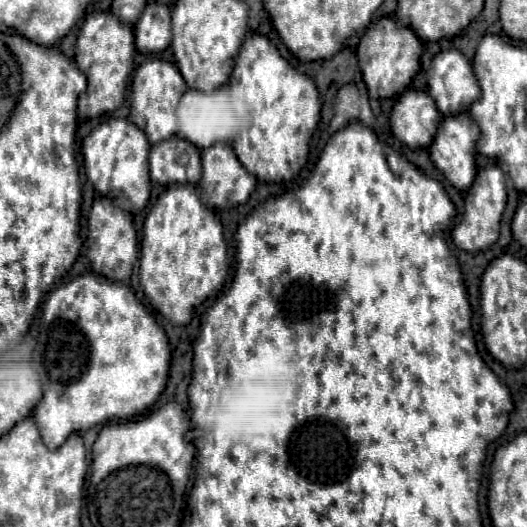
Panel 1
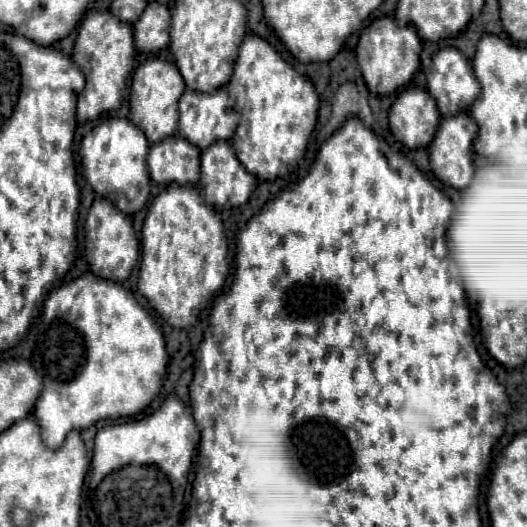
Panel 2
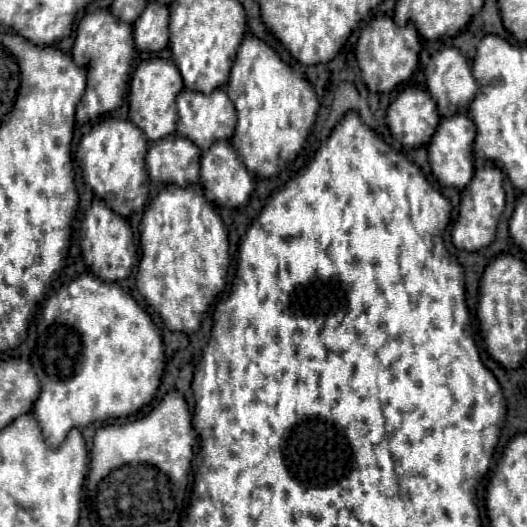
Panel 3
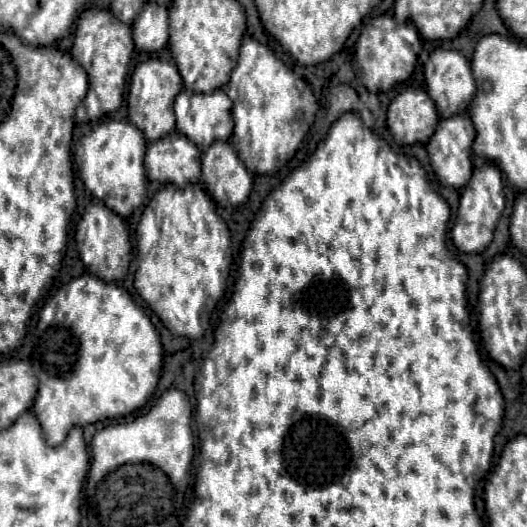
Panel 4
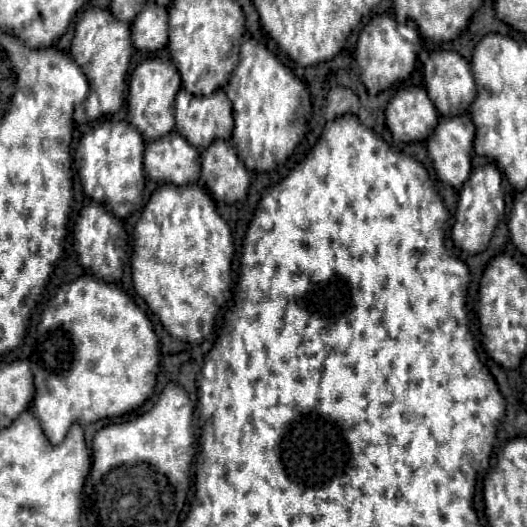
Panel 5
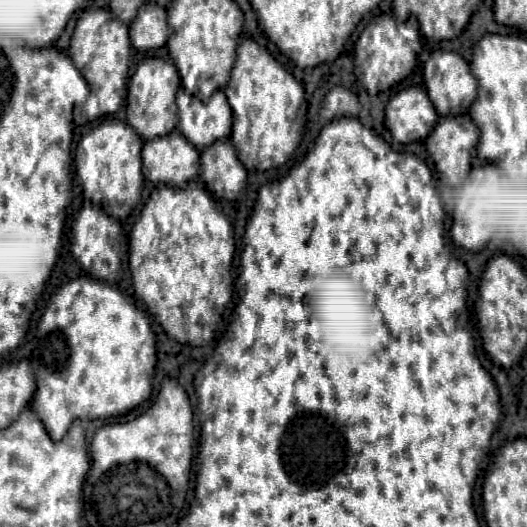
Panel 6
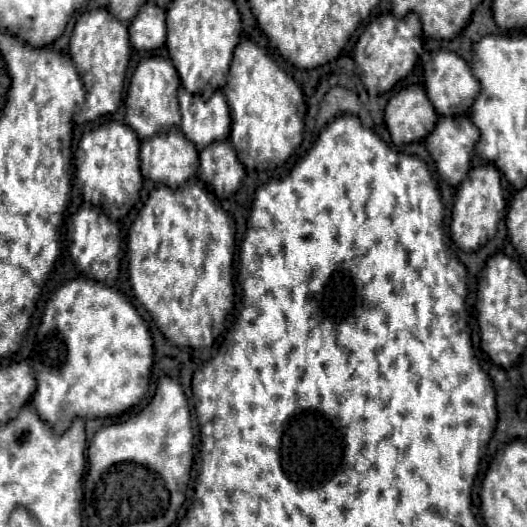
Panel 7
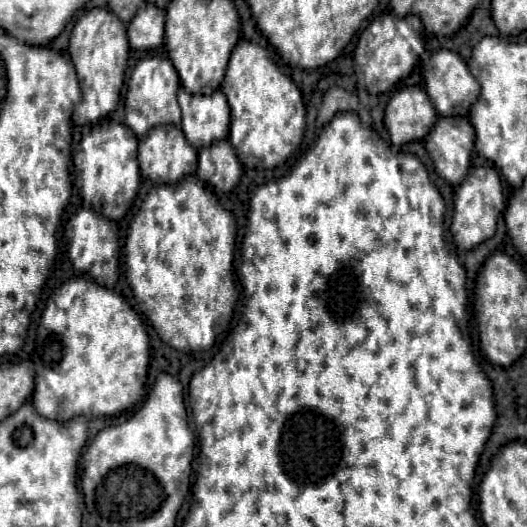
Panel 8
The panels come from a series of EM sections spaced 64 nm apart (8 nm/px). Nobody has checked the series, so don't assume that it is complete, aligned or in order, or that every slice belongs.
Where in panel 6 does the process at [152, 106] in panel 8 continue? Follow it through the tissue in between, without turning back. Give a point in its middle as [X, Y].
[152, 109]

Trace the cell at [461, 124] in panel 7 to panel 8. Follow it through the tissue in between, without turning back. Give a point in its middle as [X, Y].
[450, 145]

